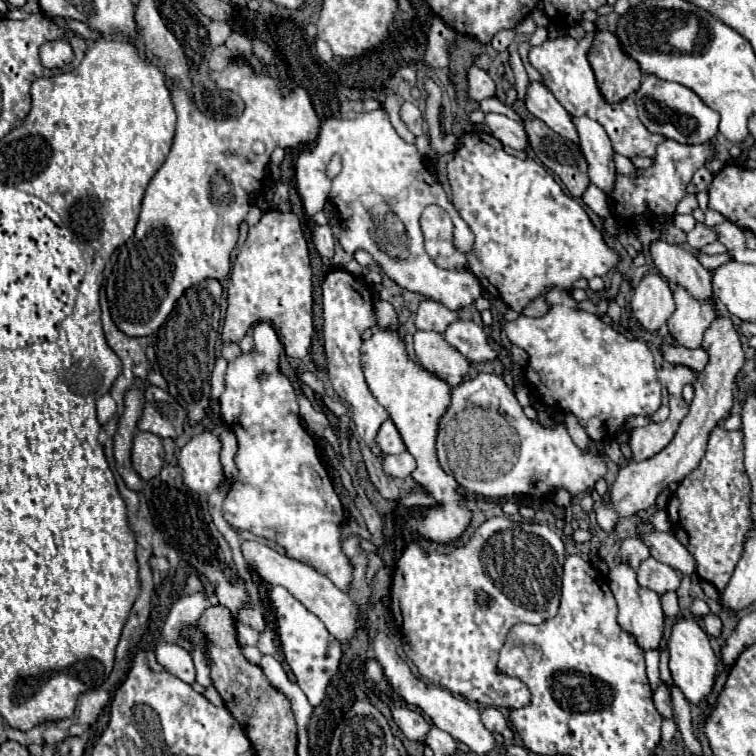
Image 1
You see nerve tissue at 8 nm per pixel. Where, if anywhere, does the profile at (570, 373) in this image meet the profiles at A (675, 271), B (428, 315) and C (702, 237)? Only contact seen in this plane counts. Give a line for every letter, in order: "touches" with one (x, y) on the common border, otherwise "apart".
A: apart
B: apart
C: apart

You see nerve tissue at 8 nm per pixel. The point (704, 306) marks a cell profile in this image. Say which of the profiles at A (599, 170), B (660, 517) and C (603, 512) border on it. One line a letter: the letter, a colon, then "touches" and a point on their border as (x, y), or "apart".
A: apart
B: apart
C: touches (706, 330)

